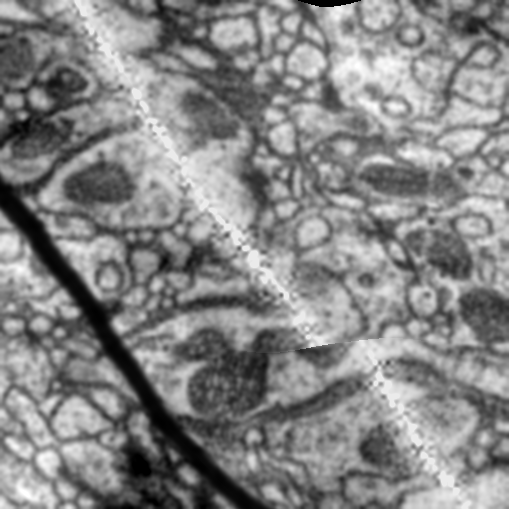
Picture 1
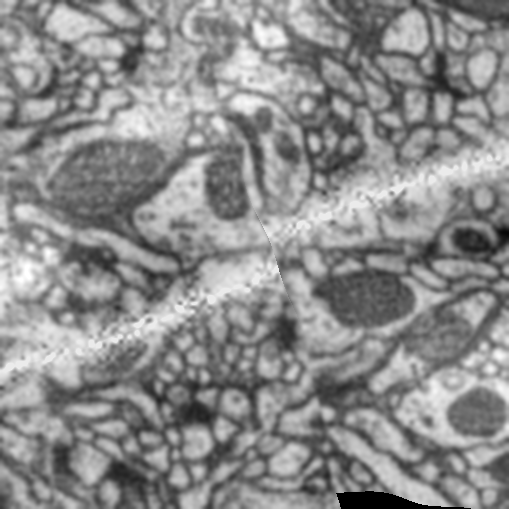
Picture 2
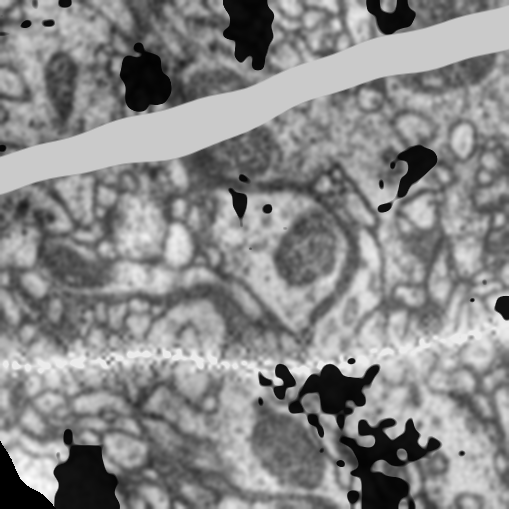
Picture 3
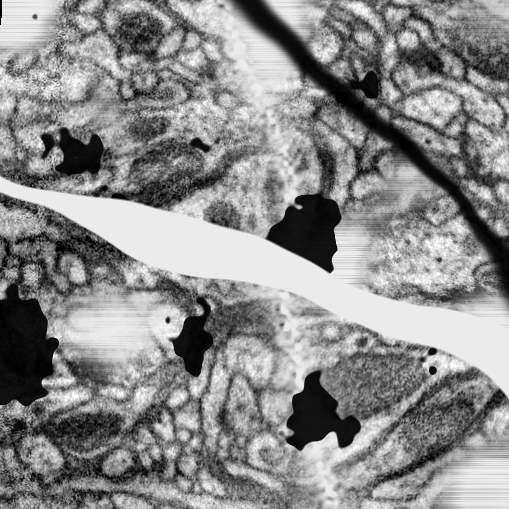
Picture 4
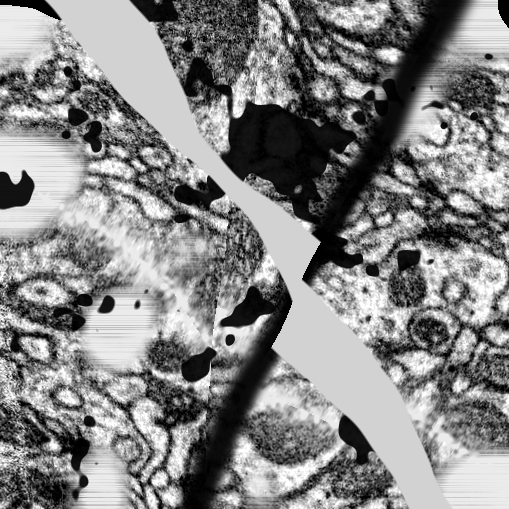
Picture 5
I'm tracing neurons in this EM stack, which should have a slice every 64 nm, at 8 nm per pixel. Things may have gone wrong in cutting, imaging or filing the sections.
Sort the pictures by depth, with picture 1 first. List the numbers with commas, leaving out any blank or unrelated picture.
1, 5, 4, 3, 2

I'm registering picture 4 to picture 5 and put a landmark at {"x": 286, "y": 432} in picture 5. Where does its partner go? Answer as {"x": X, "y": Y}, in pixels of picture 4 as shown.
{"x": 361, "y": 382}

